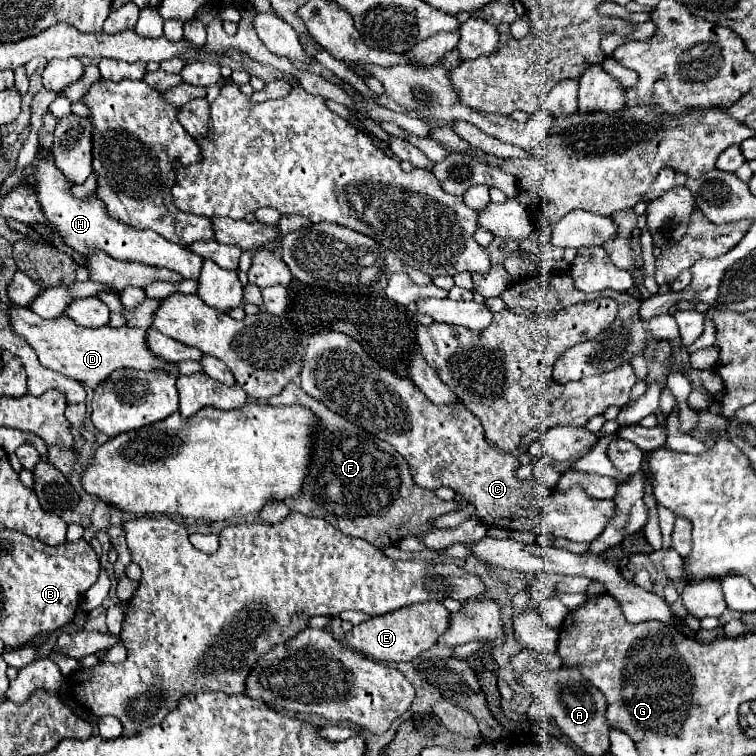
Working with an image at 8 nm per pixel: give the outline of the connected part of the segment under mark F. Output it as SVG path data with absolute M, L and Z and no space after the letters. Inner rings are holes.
M296 382L286 384L284 392L272 396L268 404L300 404L310 408L318 418L304 488L300 496L286 500L292 512L328 520L348 536L364 538L376 548L386 548L398 544L406 536L430 530L432 526L428 522L432 518L456 510L456 502L444 502L436 498L432 490L418 488L412 482L406 460L398 456L392 446L366 434L342 416L336 416L316 398L310 398Z

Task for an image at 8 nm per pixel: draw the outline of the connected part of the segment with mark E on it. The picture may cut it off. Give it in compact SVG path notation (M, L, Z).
M442 602L410 604L400 610L376 616L364 624L354 626L346 634L346 640L354 650L358 650L374 660L410 662L438 642L438 636L442 636L448 630L448 620L450 620L450 612L444 608Z

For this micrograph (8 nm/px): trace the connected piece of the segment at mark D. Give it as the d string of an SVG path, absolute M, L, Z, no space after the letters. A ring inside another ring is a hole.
M12 308L8 314L14 332L28 340L42 366L60 372L64 376L70 376L88 388L96 388L108 374L112 374L118 368L134 368L144 372L160 370L164 374L172 374L174 378L180 376L176 364L164 362L162 358L150 352L146 340L148 334L142 328L128 328L128 326L116 330L110 326L82 328L74 324L66 314L62 314L56 320L44 320L30 308Z

